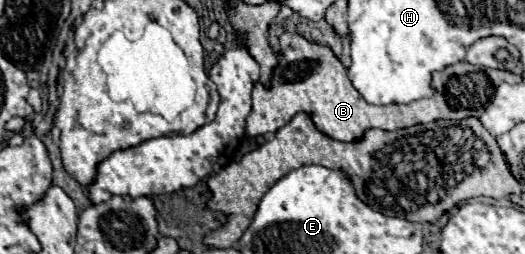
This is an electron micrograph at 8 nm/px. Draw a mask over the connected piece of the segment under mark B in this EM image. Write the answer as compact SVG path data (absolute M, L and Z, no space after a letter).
M296 33L280 35L280 61L272 71L270 87L262 83L254 85L252 91L252 113L248 115L246 135L250 139L274 133L284 127L296 113L304 111L312 117L318 131L336 141L354 141L366 129L378 127L384 131L398 131L412 127L416 123L430 123L438 119L466 119L478 117L482 113L482 93L492 89L492 81L482 67L460 61L432 75L434 95L428 99L418 99L412 103L392 103L392 105L370 105L352 87L348 73L340 59L330 51L330 47L320 47Z

